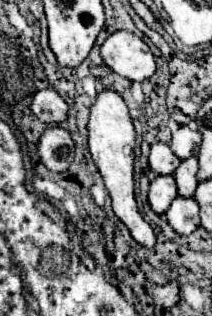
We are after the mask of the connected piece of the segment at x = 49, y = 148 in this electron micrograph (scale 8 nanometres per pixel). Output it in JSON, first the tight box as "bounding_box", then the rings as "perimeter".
{"bounding_box":[38,125,74,173],"perimeter":[[[52,125],[46,127],[46,131],[42,133],[38,143],[38,153],[42,163],[50,171],[60,173],[66,171],[74,159],[74,141],[66,129]]]}

